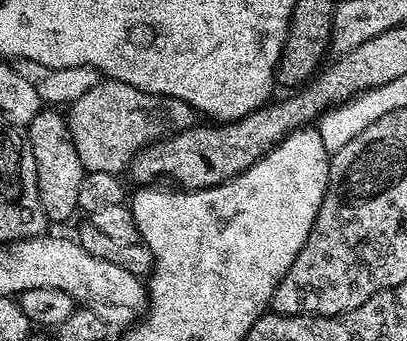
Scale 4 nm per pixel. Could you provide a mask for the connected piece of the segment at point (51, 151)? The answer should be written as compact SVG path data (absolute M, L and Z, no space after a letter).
M42 109L34 121L26 124L26 138L34 153L42 209L53 224L64 223L72 214L77 214L78 188L82 186L82 177L86 174L78 149L72 144L72 135L68 132L68 120L59 110Z

